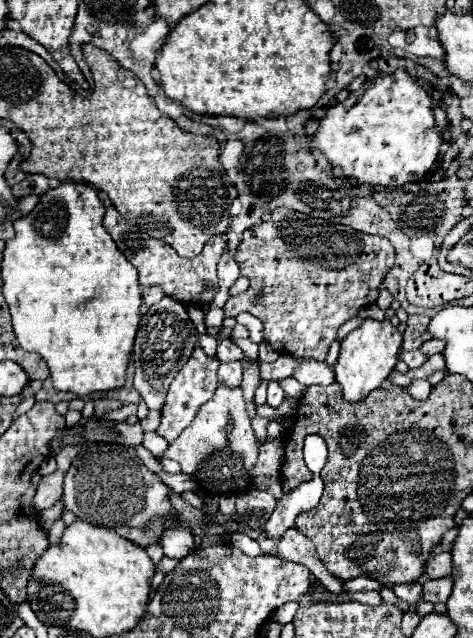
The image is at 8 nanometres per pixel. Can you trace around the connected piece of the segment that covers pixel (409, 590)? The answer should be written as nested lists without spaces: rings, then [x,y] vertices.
[[[412,582],[412,584],[394,584],[394,594],[404,600],[404,602],[418,602],[420,594],[422,594],[422,586]]]

